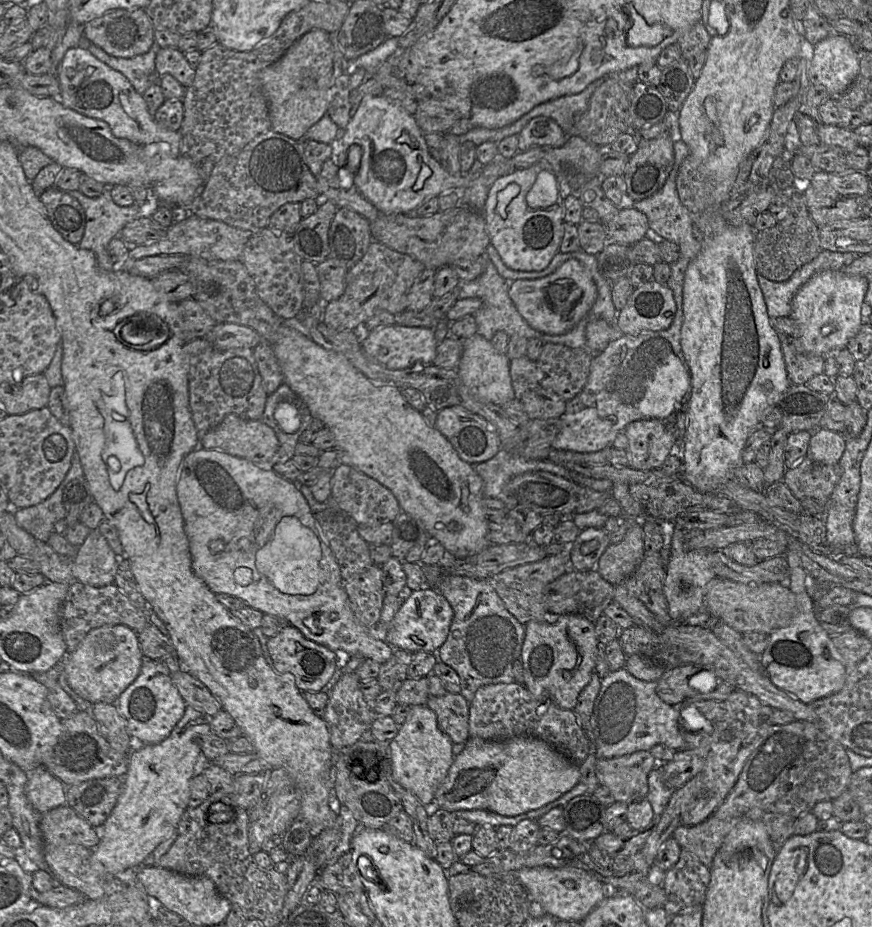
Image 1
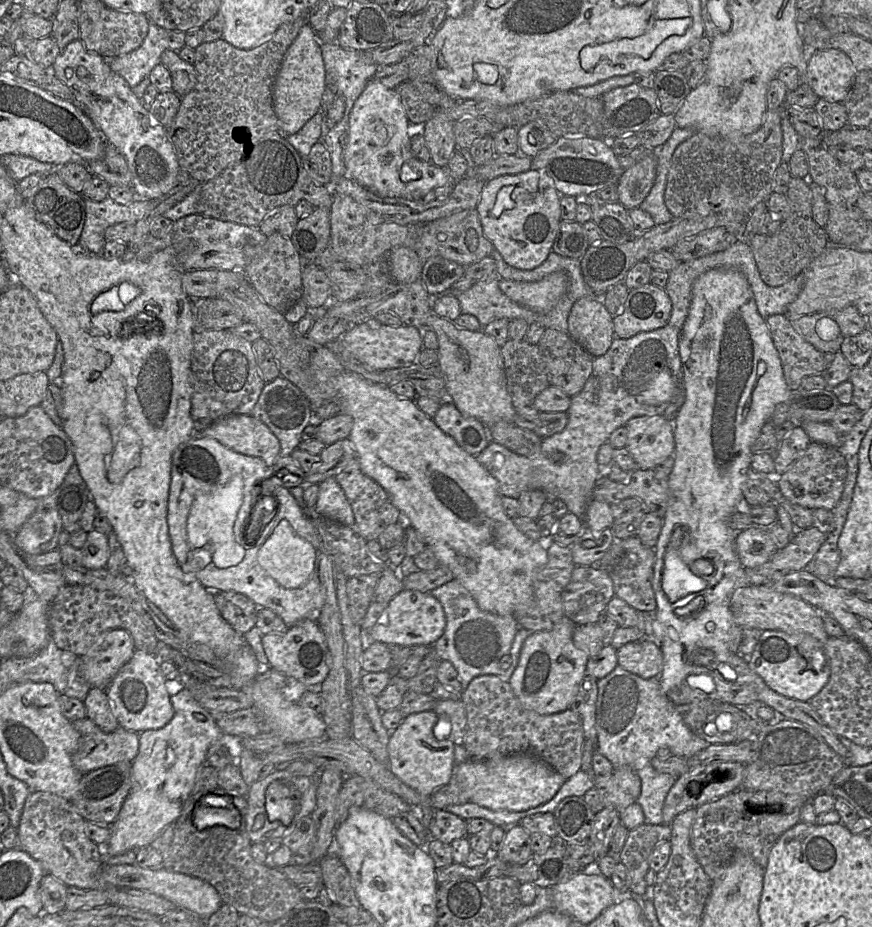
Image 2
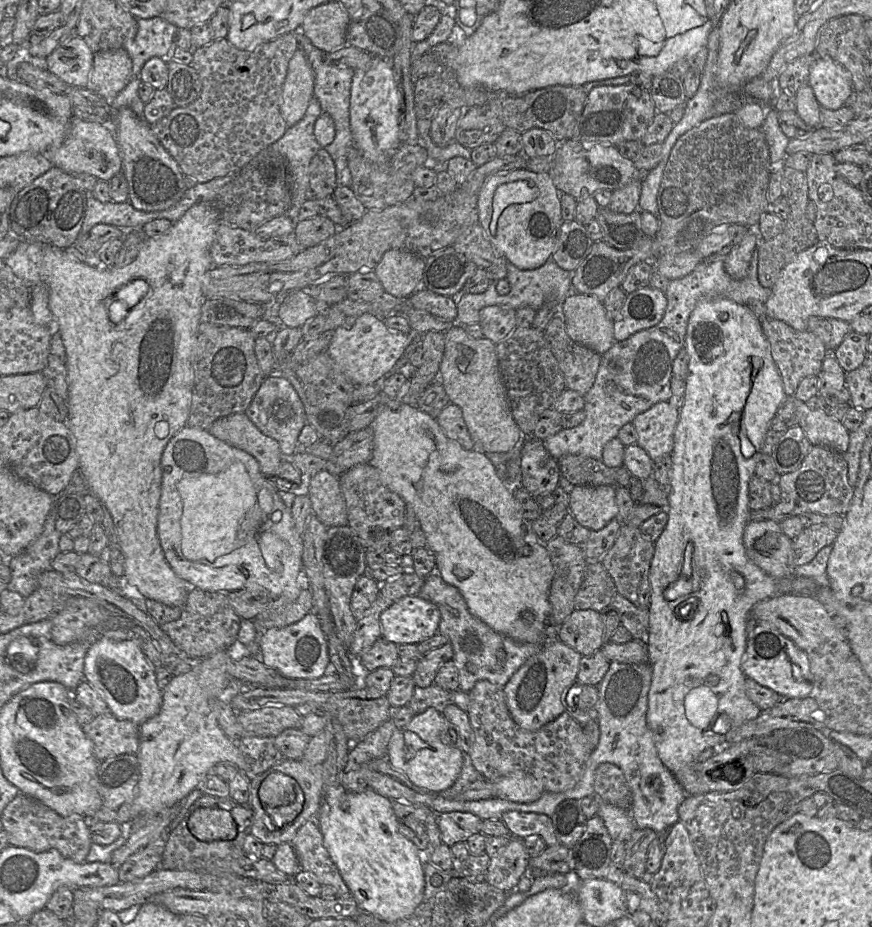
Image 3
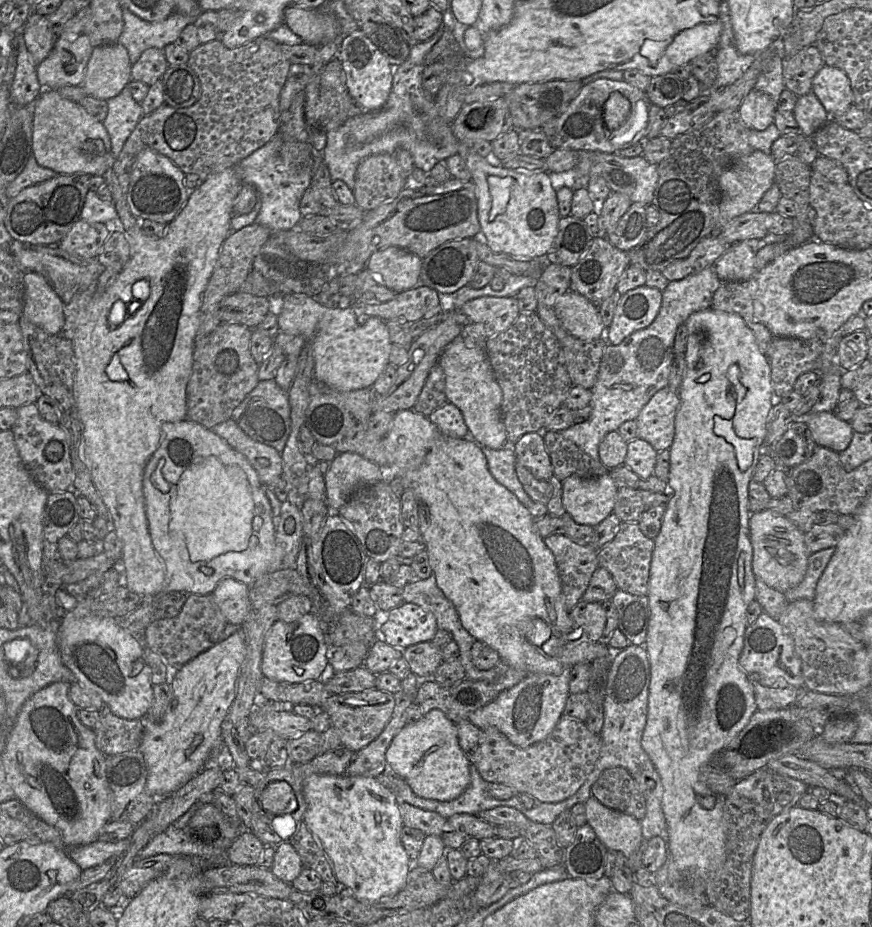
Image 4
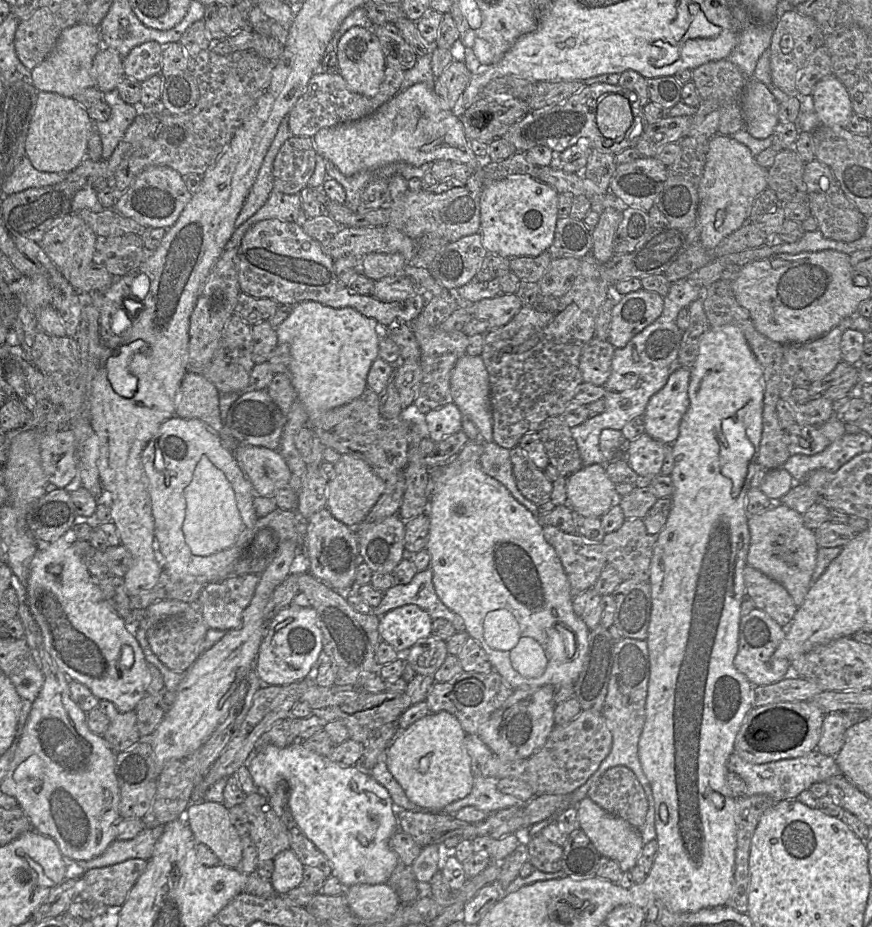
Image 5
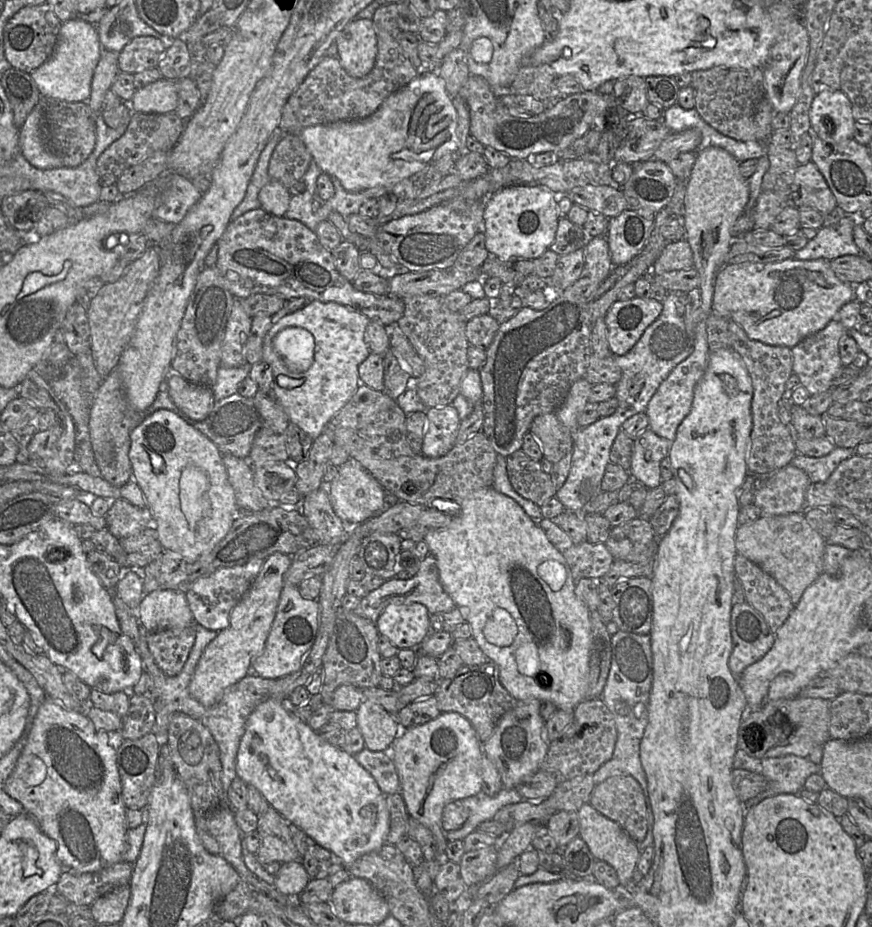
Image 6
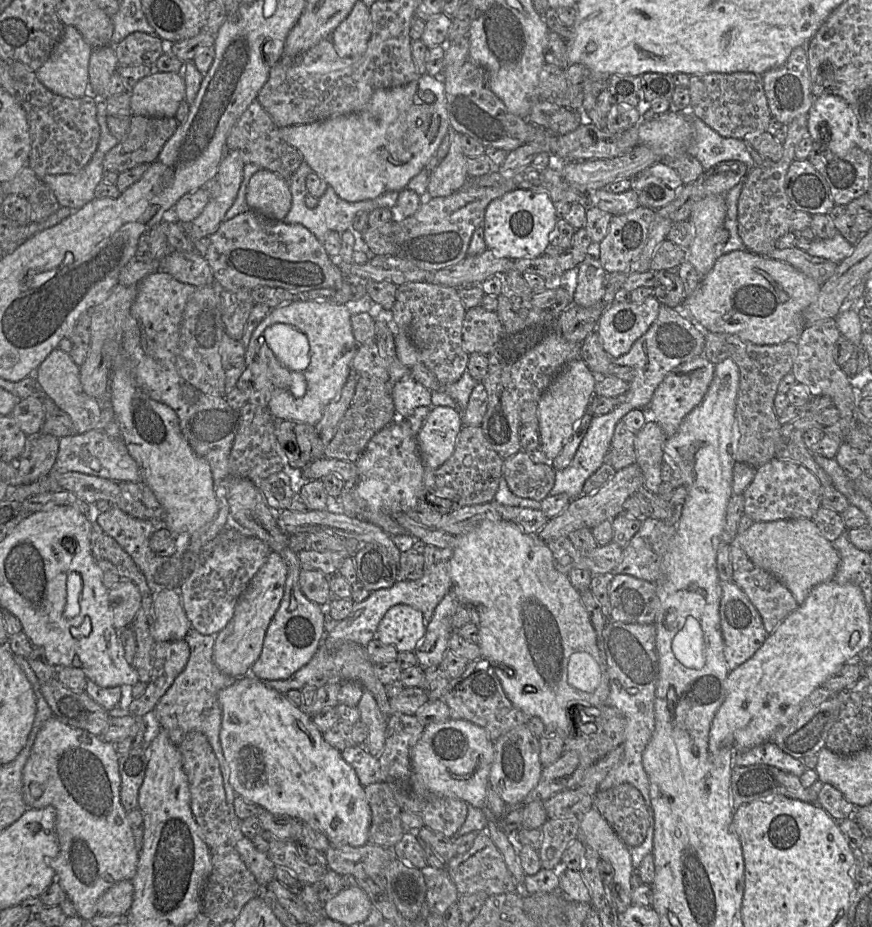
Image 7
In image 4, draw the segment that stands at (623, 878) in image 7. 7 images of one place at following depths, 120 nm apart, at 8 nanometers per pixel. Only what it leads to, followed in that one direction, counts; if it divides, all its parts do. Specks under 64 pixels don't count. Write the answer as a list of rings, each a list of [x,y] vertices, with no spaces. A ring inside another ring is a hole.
[[[593,796],[585,802],[585,811],[586,823],[593,828],[599,840],[608,850],[619,851],[628,858],[636,852],[643,843],[647,842],[644,840],[642,834],[640,821],[633,816],[608,808]]]

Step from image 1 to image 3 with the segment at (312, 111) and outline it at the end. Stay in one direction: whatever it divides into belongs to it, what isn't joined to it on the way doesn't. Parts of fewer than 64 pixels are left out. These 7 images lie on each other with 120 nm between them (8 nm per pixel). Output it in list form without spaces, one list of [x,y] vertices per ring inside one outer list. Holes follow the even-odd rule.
[[[298,48],[289,61],[282,89],[280,110],[288,127],[304,117],[313,97],[314,73],[304,51]]]

